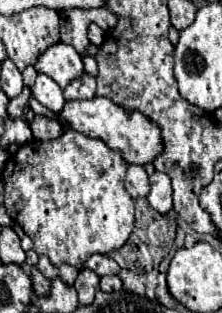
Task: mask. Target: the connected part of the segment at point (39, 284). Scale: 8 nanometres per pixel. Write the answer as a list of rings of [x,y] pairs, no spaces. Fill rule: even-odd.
[[[38,270],[32,272],[32,286],[34,286],[36,296],[48,296],[50,294],[50,280],[46,276],[42,276]]]

